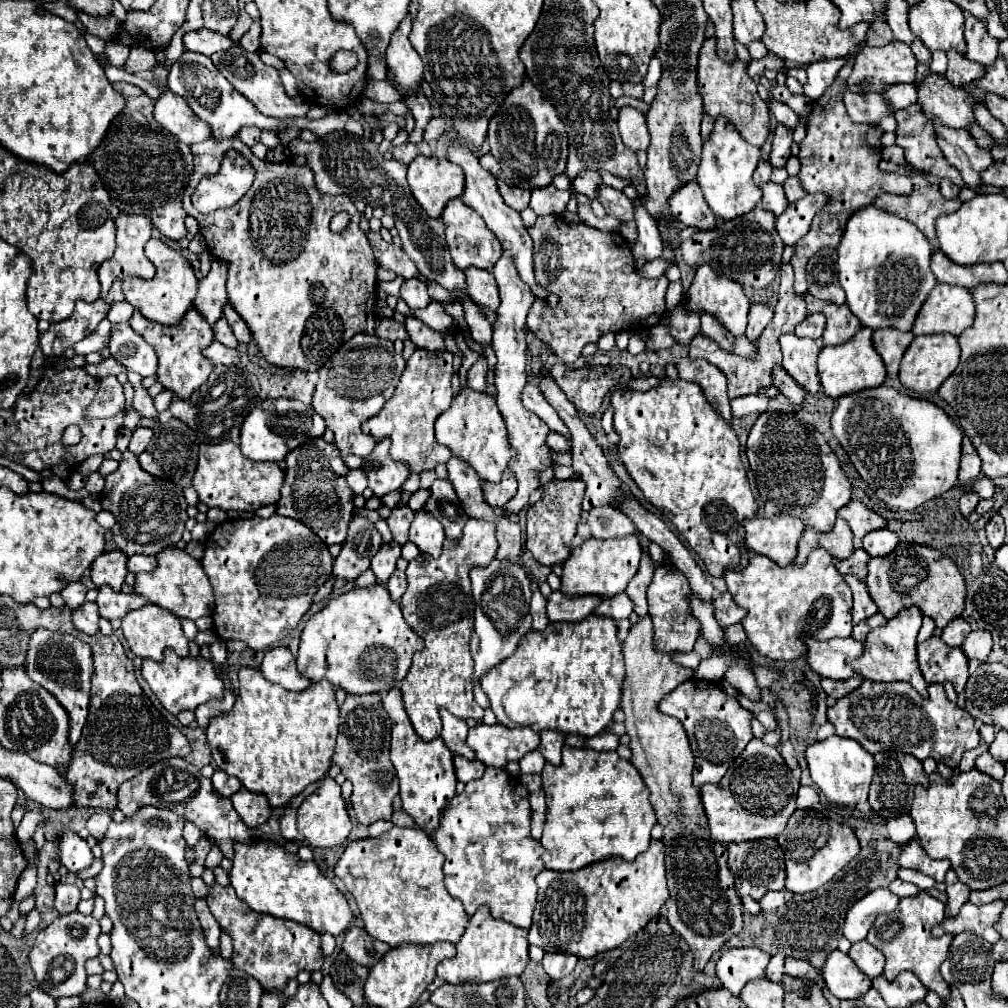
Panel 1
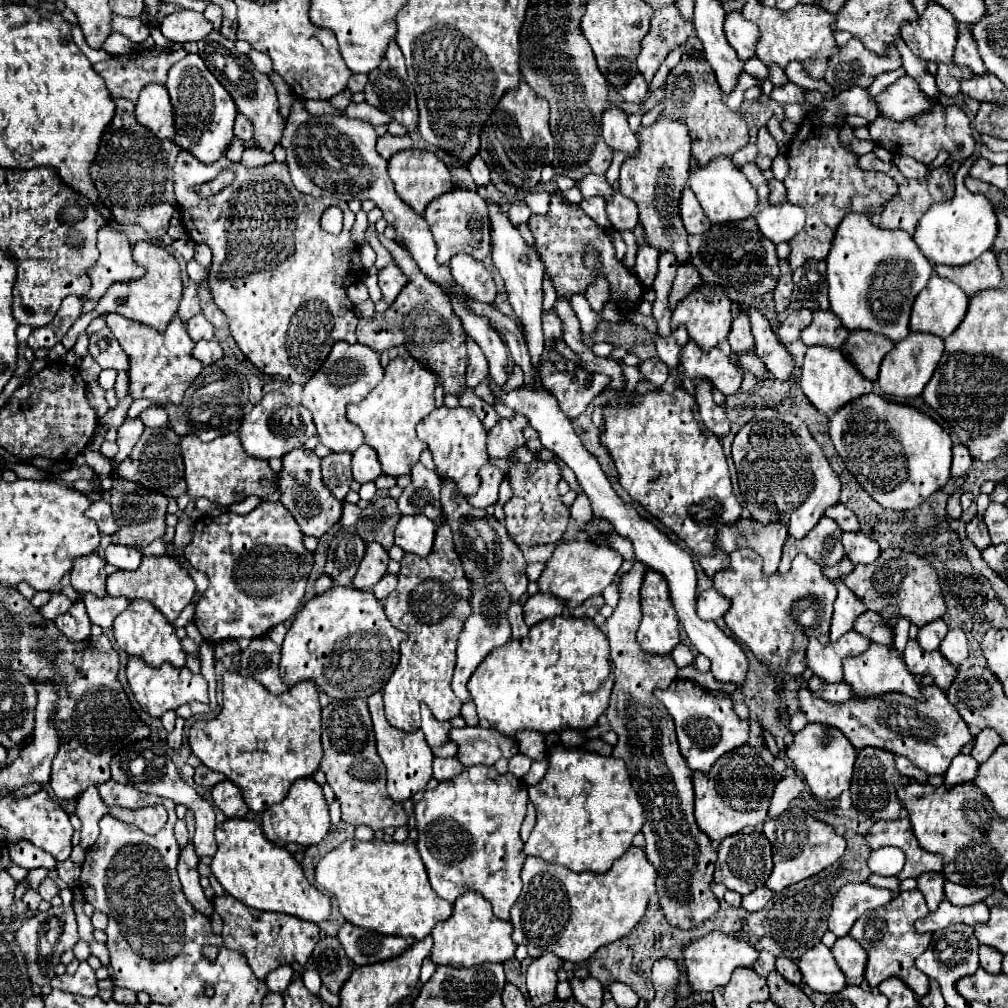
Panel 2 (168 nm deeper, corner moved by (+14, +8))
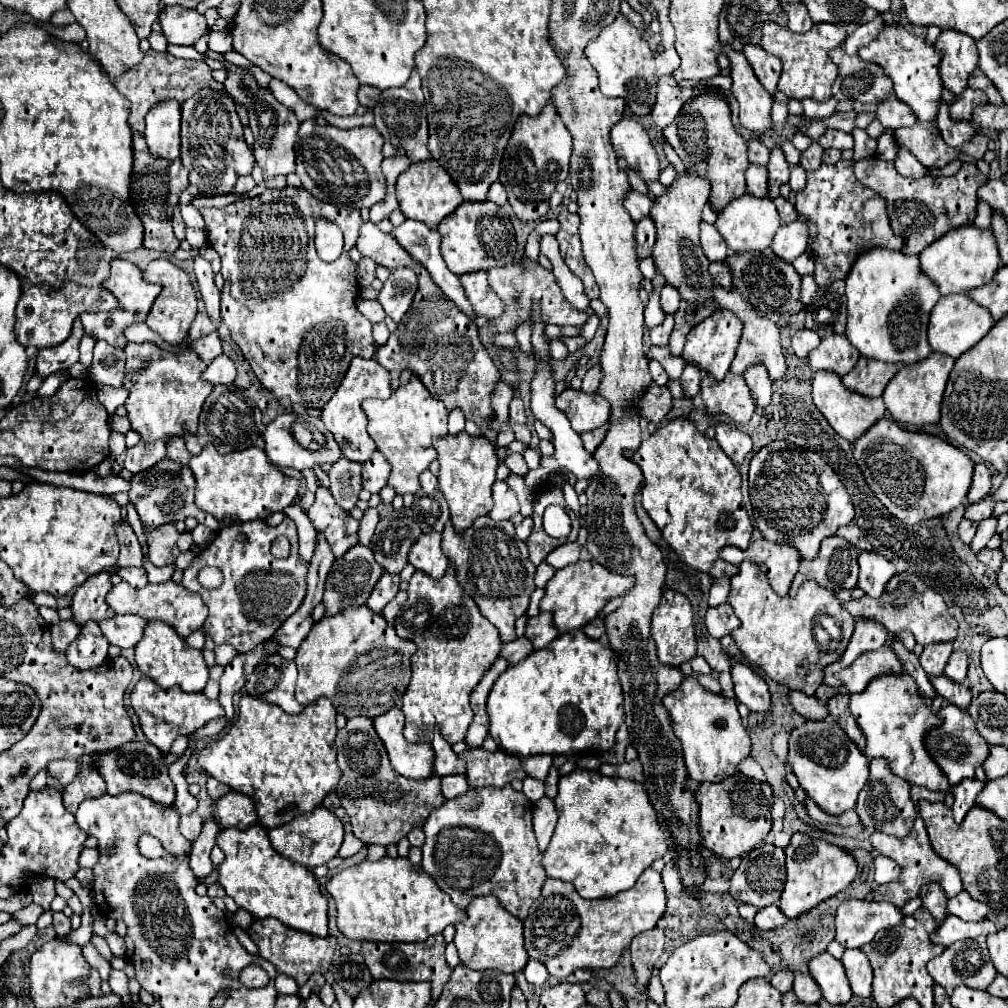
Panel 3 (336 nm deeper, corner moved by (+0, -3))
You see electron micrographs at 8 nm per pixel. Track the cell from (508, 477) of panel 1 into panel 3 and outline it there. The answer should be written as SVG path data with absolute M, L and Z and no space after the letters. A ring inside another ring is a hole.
M496 481L492 487L492 497L494 497L494 507L488 513L490 519L494 521L502 521L502 519L510 519L514 517L520 507L518 507L518 499L516 493L508 487L506 481Z

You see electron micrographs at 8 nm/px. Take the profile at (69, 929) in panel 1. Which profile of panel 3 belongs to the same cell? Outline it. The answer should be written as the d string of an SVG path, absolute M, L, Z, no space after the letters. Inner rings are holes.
M54 913L54 933L56 933L56 939L64 939L66 935L72 933L72 925L70 925L70 919L64 915L64 913Z

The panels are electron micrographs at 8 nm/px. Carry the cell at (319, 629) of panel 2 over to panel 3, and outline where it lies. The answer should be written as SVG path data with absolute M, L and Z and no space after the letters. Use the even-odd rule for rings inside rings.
M366 605L346 607L346 611L322 617L314 623L308 637L296 651L298 681L296 681L296 699L302 705L316 701L318 697L328 697L338 713L344 717L378 717L392 707L400 707L402 695L410 683L410 657L416 651L416 643L398 637L396 629L384 619L384 615L374 613Z

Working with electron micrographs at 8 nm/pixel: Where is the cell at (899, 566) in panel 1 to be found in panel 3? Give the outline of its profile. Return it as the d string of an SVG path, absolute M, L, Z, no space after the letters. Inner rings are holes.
M896 573L882 597L872 599L872 597L862 597L862 599L850 599L844 603L844 607L852 613L852 617L860 619L874 619L882 625L886 625L886 629L890 633L900 633L900 631L910 631L916 637L916 643L920 645L930 645L930 643L944 643L944 641L952 641L958 633L958 623L956 619L948 613L948 607L942 599L942 595L938 595L930 585L926 585L920 577L910 575L910 573Z

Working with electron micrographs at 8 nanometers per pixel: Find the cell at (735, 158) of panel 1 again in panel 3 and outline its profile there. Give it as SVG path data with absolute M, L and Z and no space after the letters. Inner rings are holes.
M744 193L738 199L732 199L720 213L716 219L716 229L720 231L720 235L724 237L724 241L728 243L730 251L740 253L740 251L762 251L766 247L770 247L772 237L776 233L776 229L780 227L780 217L776 211L776 205L772 199L760 199L760 197L752 197L750 193Z

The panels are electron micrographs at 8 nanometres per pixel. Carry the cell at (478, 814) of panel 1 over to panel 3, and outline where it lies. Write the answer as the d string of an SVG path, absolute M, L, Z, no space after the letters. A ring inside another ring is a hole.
M504 785L502 789L468 789L464 795L448 799L444 805L434 809L422 829L426 833L422 867L460 909L466 909L476 897L494 895L506 911L522 921L526 919L528 909L538 899L542 881L546 879L546 873L540 865L542 853L538 849L532 825L532 803L526 795L514 791L512 785Z

